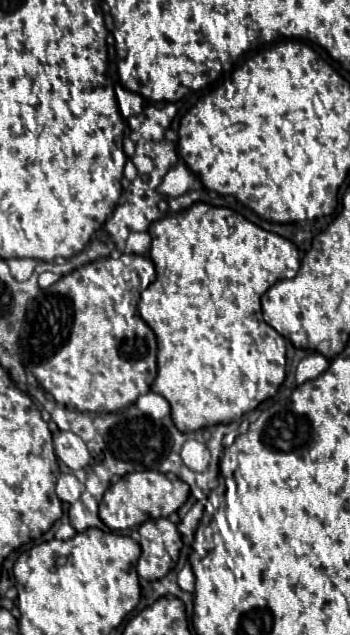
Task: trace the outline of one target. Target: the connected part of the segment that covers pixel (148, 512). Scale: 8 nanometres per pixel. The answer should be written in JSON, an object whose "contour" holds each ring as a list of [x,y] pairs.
{"contour":[[[135,471],[121,477],[115,485],[111,485],[99,503],[101,521],[113,531],[125,531],[141,525],[147,519],[169,517],[177,511],[189,497],[189,485],[185,481],[171,481],[159,471]]]}

